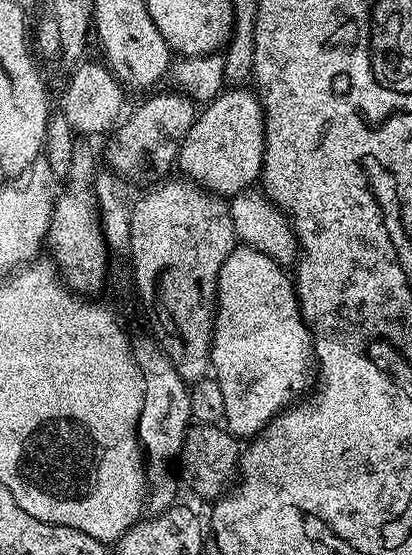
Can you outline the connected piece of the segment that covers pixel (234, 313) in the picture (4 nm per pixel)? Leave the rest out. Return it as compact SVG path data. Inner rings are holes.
M237 245L218 273L210 367L216 384L222 389L222 401L226 401L224 423L237 437L259 436L281 411L293 406L305 394L308 382L314 379L312 332L300 314L300 300L296 298L293 280L289 272L287 275L284 271L287 270L281 264L257 247Z

